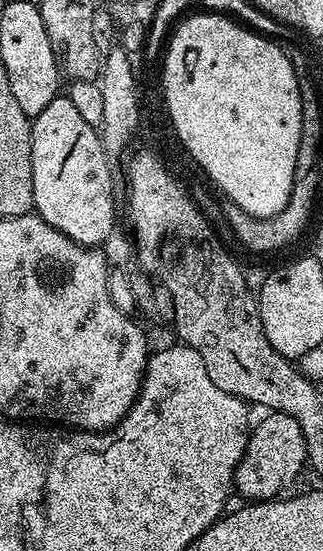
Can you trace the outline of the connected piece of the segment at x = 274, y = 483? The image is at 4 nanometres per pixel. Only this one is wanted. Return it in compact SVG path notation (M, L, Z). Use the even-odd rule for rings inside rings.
M270 412L262 421L253 425L250 440L246 444L240 462L234 468L233 491L238 492L246 502L272 500L285 484L298 476L298 471L307 467L306 443L300 430L300 422L283 412Z

